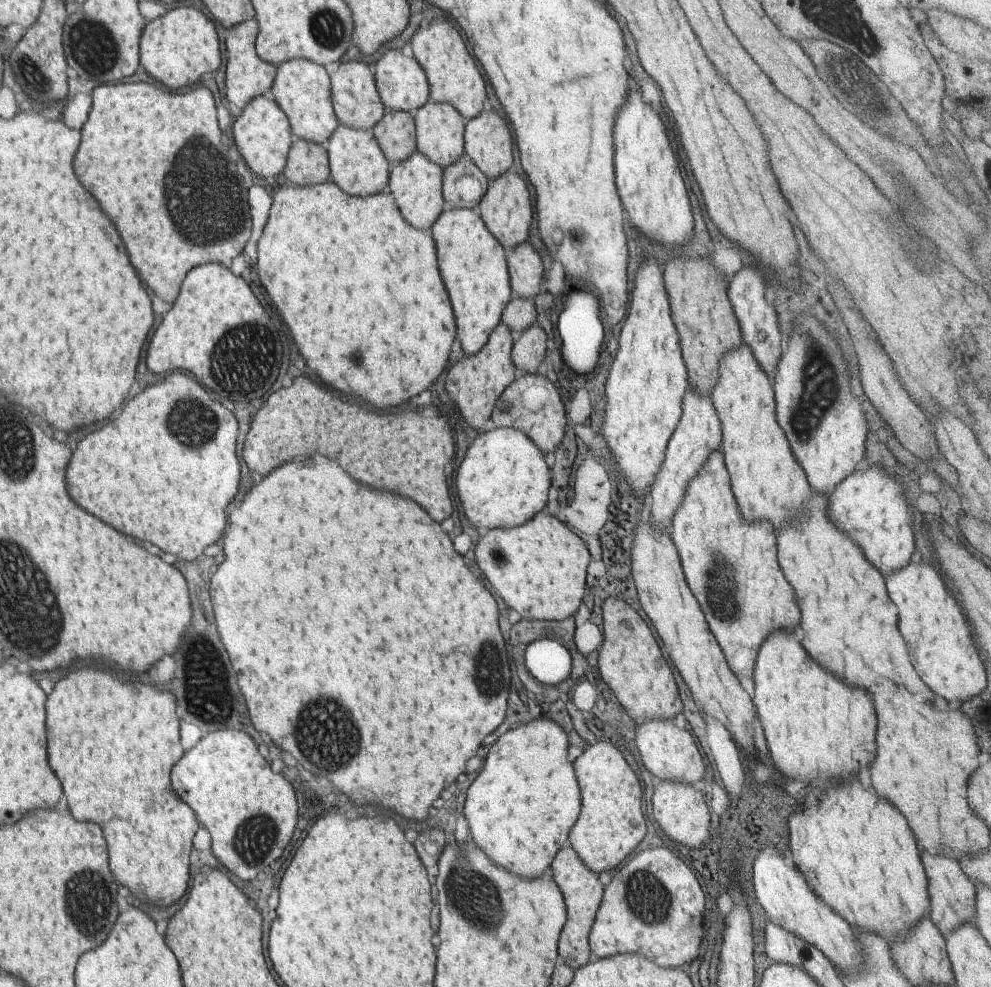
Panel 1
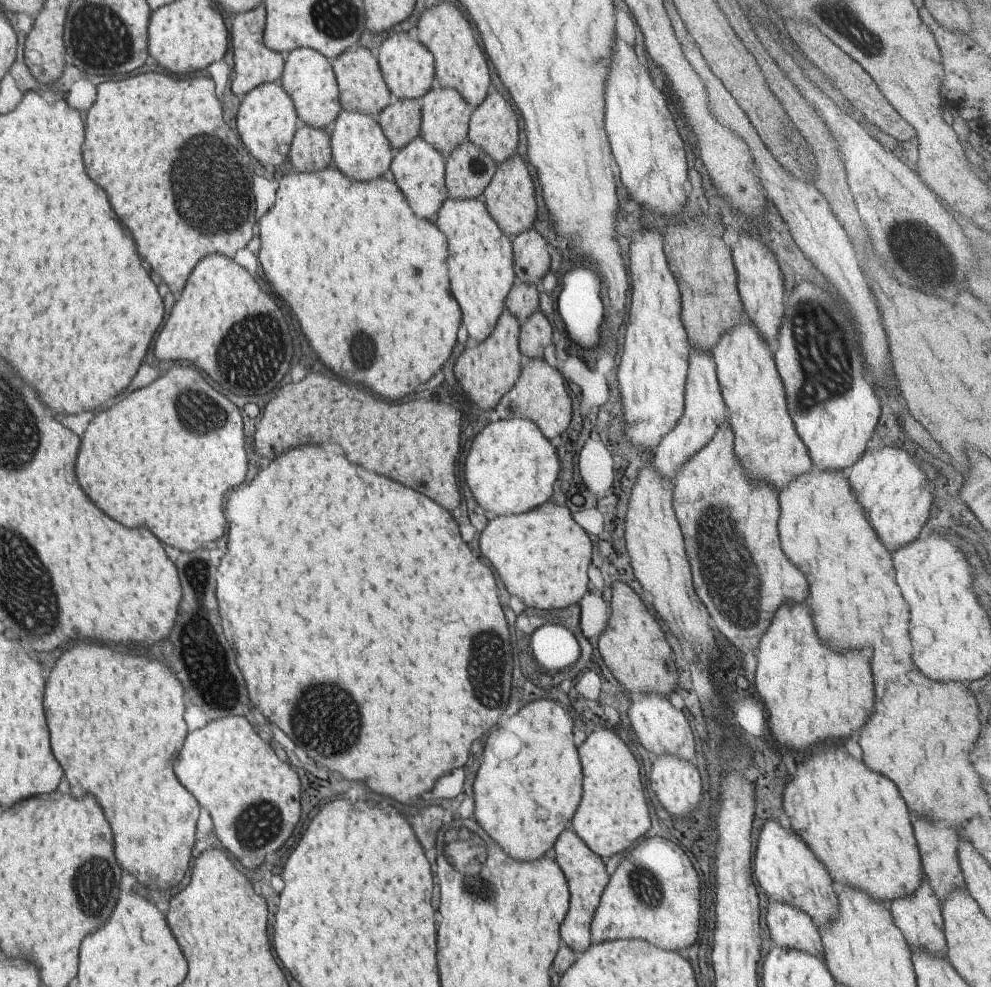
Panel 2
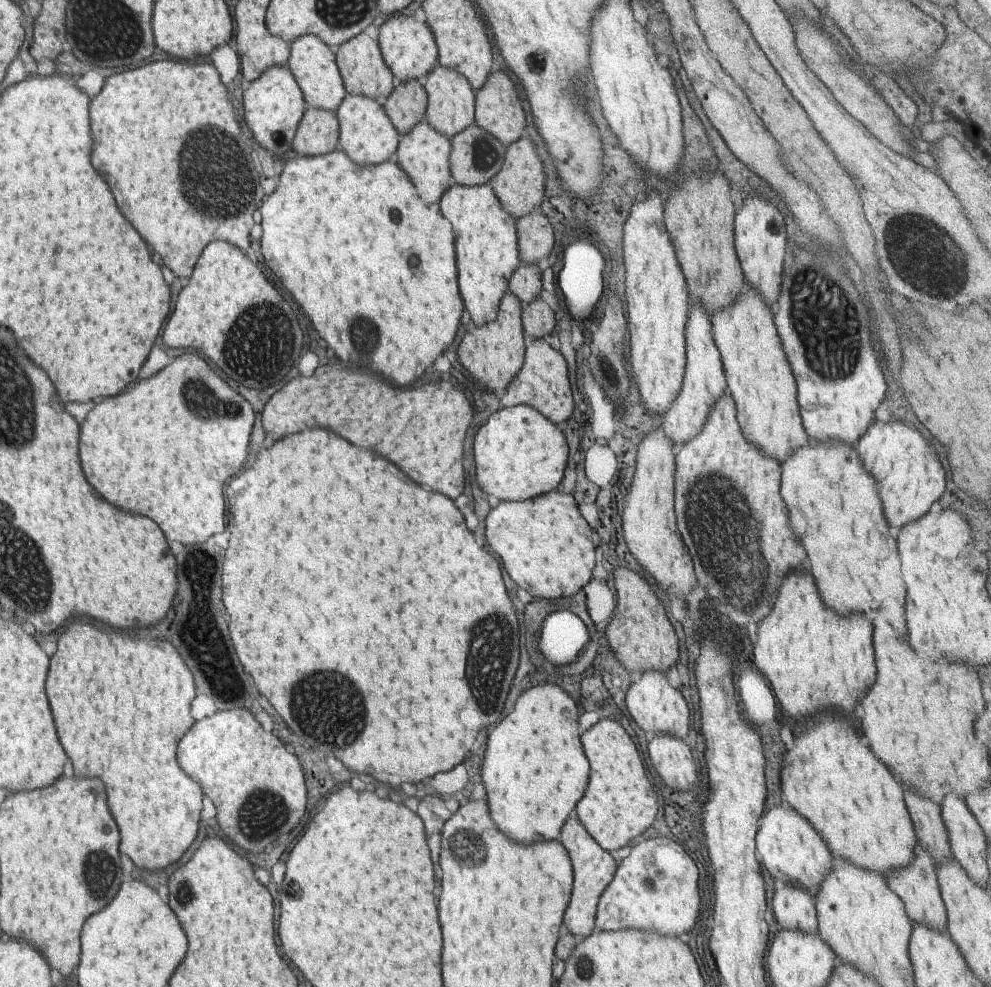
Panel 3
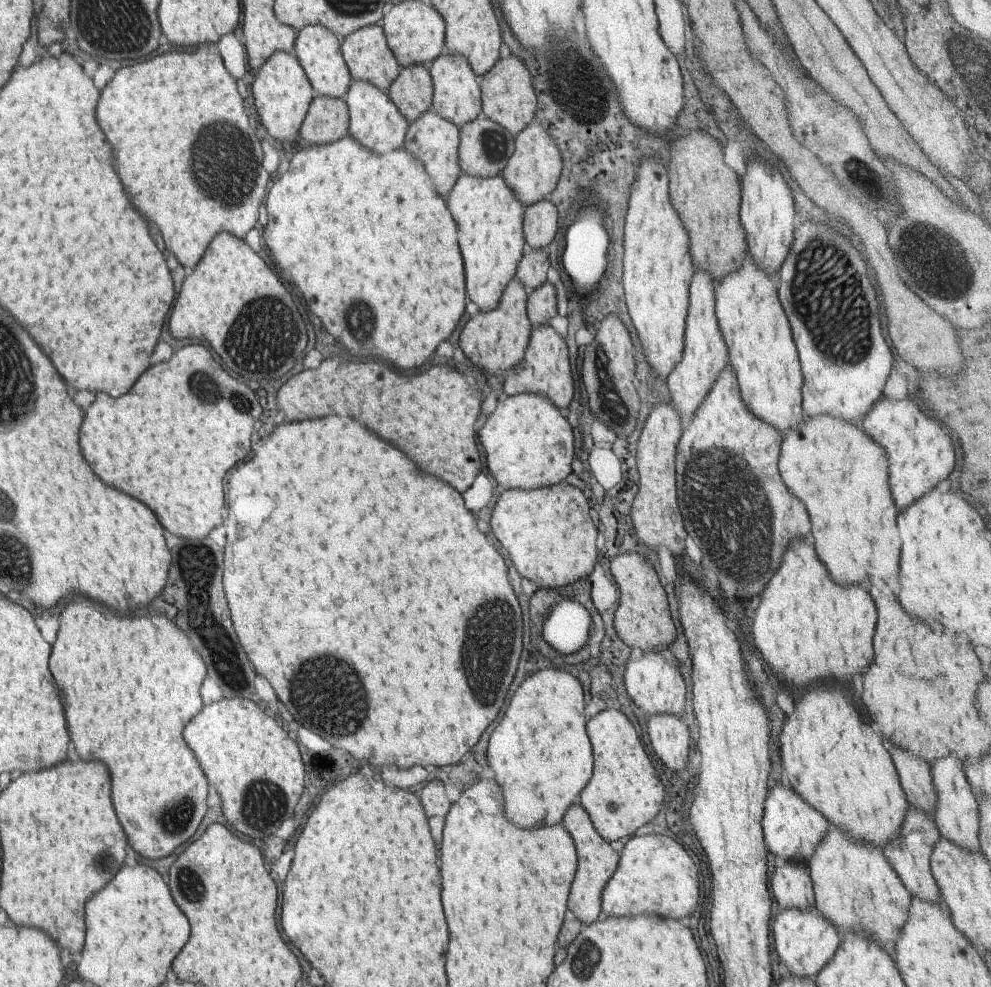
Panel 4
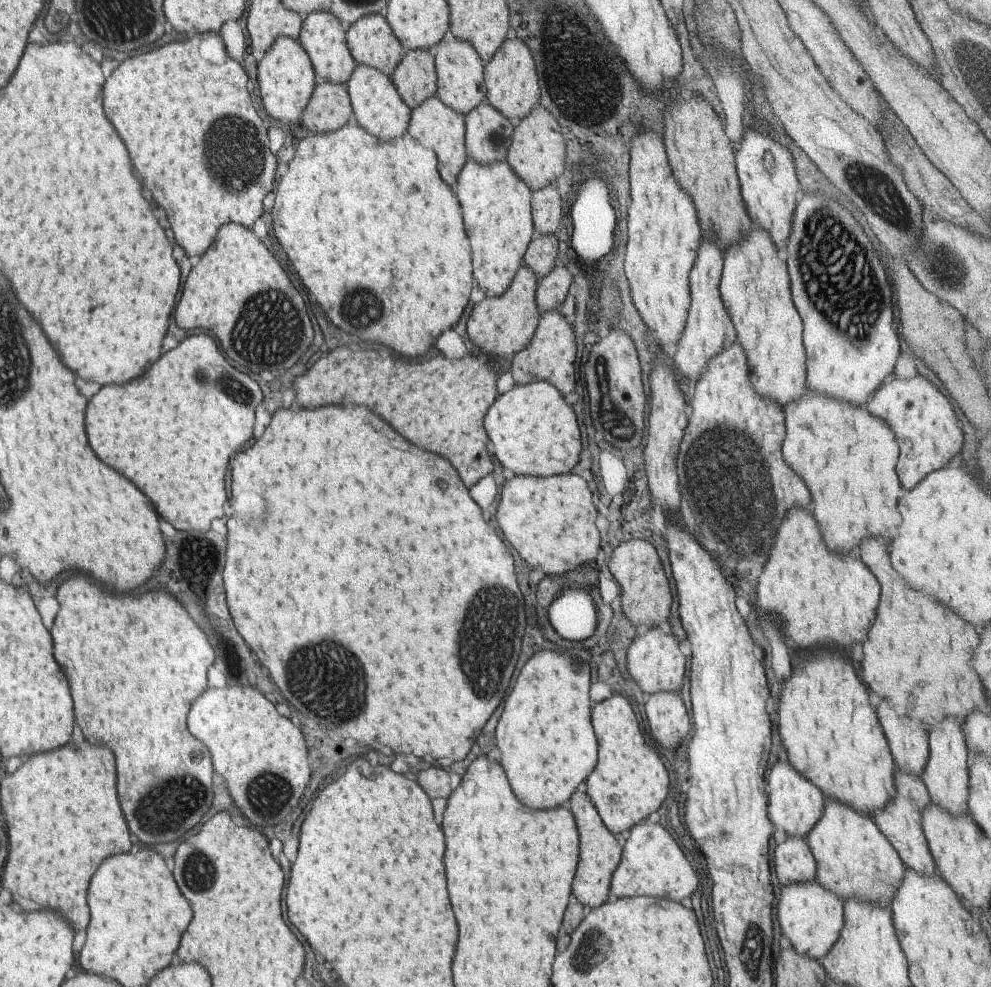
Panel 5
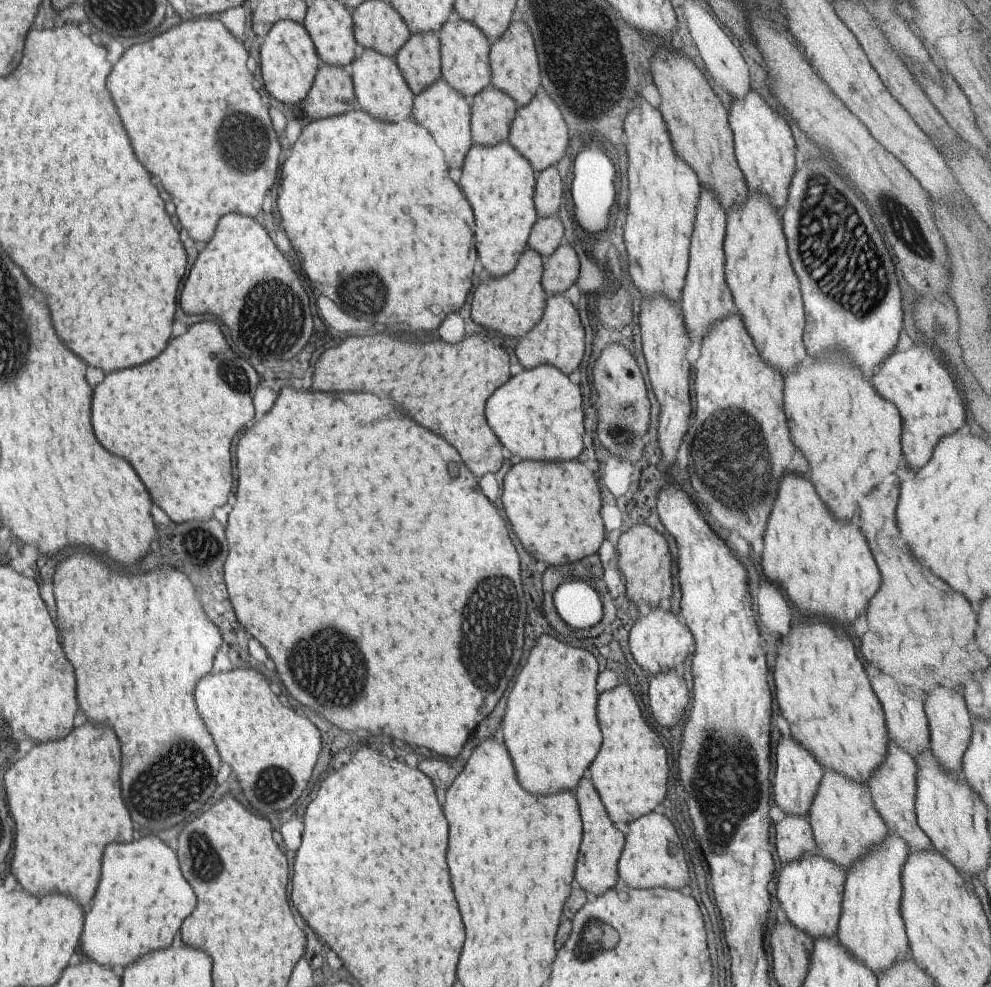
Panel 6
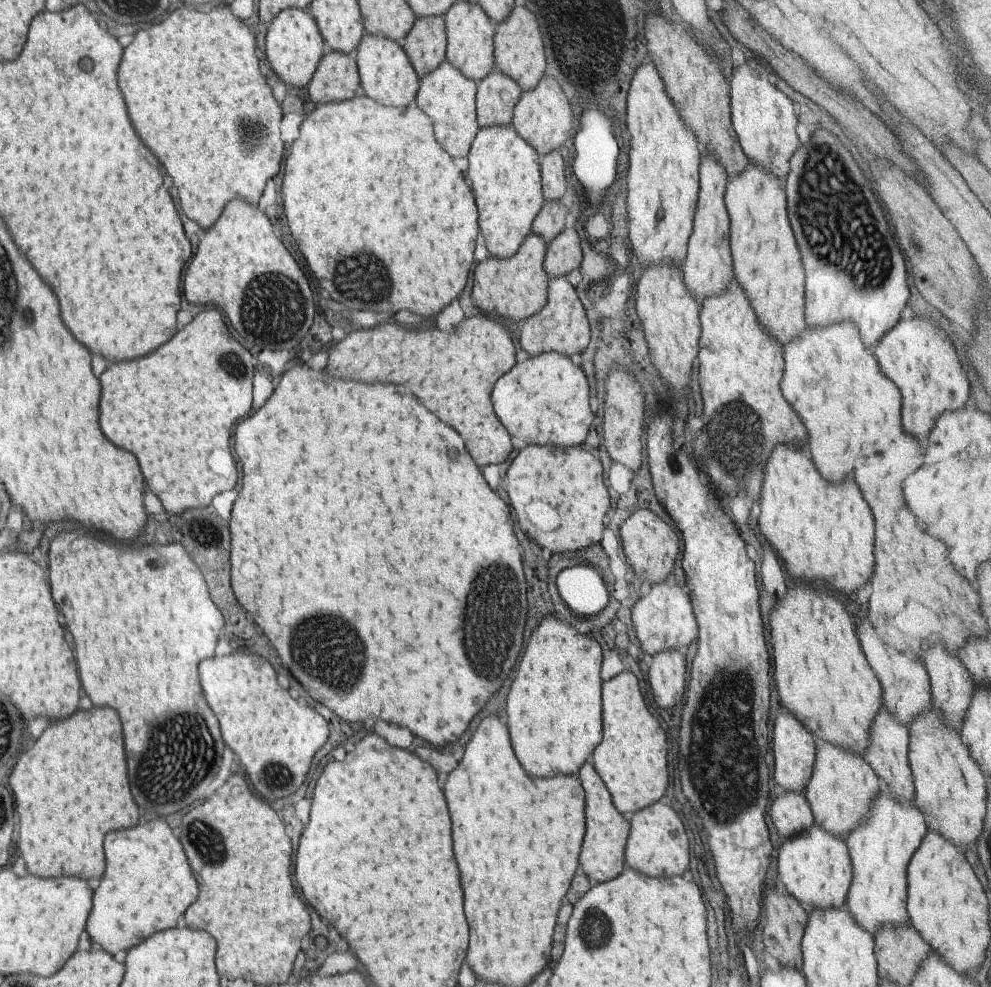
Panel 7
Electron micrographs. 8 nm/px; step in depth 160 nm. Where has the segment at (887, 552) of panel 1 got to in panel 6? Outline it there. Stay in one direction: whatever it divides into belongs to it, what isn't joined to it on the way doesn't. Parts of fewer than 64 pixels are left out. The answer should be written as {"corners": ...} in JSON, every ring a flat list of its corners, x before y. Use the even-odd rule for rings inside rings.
{"corners":[[915,344,905,352,895,349,870,378,876,393,899,411,902,424,901,448,904,448,906,462,914,472,918,472,932,458,932,450,938,442,967,426,967,410,964,409,953,376,931,346]]}

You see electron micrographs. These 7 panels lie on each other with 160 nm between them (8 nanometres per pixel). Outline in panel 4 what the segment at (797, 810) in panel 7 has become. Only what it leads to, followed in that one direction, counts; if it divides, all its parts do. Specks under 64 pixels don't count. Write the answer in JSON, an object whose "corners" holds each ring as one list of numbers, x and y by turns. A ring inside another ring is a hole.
{"corners":[[784,860,784,865,776,868,770,884,773,885,772,894,774,894,774,898,778,901,781,910,815,908,813,882,808,873,808,865,805,862]]}

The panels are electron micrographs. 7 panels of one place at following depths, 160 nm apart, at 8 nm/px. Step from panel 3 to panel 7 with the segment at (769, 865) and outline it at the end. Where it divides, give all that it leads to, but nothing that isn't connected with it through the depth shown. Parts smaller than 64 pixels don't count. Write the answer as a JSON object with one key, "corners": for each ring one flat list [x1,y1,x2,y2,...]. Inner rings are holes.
{"corners":[[782,706,779,708,776,722,774,722,774,780,785,791,794,791,804,796,813,775,817,757,818,740,799,721]]}

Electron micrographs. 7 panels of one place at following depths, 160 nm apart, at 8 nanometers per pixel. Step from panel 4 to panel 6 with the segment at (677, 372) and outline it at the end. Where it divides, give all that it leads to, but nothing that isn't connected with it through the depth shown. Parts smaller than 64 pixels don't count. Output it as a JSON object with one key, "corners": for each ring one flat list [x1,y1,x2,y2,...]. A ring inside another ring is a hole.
{"corners":[[702,190,696,212,696,223,691,237,689,268,682,292,681,314,690,338,701,341,710,332,710,326,735,312,732,292,726,282,726,256,724,242,727,234,727,213,719,204,715,193]]}

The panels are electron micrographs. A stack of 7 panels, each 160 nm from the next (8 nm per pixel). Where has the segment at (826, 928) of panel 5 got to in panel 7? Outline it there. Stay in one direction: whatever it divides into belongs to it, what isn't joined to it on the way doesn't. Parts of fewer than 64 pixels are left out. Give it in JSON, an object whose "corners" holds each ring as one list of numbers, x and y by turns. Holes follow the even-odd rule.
{"corners":[[812,825,807,831,790,838,782,837,783,844,779,848,778,872,784,883,786,892,791,894,807,911,812,909,844,909,845,900,852,880,852,867,847,844,842,837,835,837,818,825]]}

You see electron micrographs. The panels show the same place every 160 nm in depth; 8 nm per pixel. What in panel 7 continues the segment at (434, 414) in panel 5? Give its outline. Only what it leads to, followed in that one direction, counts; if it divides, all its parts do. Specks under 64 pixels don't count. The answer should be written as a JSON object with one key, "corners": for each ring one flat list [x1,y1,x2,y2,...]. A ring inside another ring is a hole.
{"corners":[[486,316,460,322,454,336,460,338,448,338,448,332,438,328,406,330,394,324,382,324,372,330,354,330,346,340,330,348,326,370,332,378,348,378,370,384,412,384,410,392,426,408,430,408,432,414,454,426,454,430,462,436,476,466,502,464,512,452,512,440,492,410,490,392,494,382,514,368,518,344,514,335,500,322]]}

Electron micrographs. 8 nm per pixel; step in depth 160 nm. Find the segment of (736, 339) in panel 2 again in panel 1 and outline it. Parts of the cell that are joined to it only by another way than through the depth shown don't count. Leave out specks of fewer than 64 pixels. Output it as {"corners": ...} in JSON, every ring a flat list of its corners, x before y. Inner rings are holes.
{"corners":[[742,344,735,351,726,353,719,365,720,378,711,392,711,399,721,422,721,453,730,475,731,491,745,521,768,521,778,532,809,512,808,501,812,498,813,490,778,424,772,380,759,365,748,345]]}

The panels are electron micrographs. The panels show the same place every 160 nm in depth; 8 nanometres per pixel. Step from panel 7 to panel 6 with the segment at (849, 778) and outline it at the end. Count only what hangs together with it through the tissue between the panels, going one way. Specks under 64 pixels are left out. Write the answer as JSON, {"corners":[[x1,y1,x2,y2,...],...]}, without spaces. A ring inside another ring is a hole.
{"corners":[[828,768,824,769,822,781,808,813,808,820,812,826,818,853,826,860,840,864,846,872,858,858,866,856,872,846,880,844,890,834,886,822,874,808,867,784,858,784]]}

